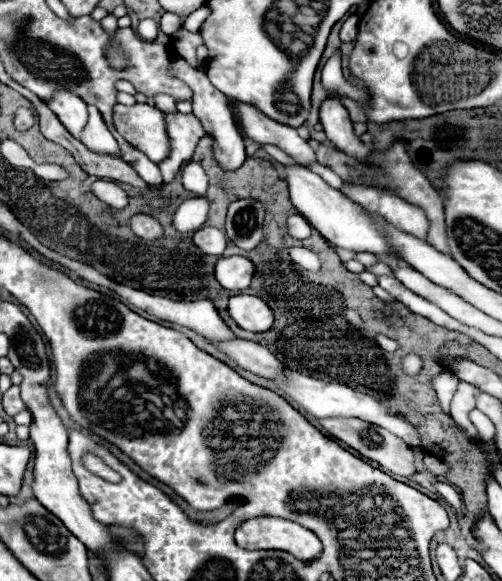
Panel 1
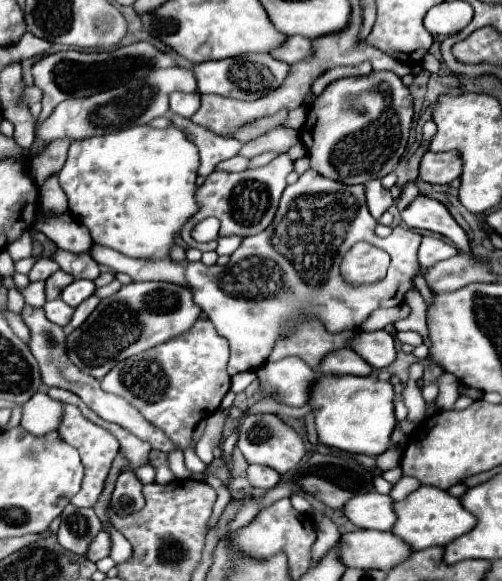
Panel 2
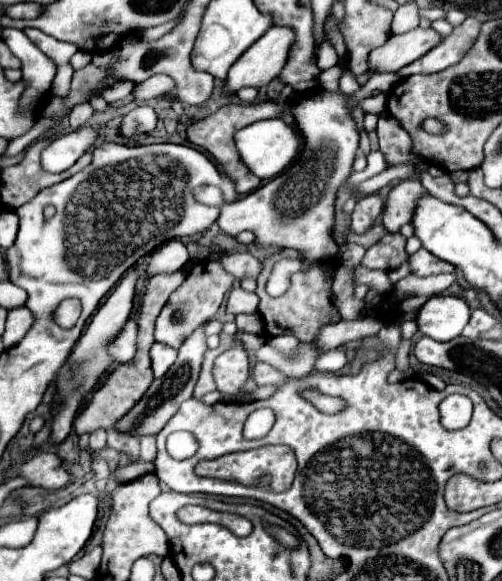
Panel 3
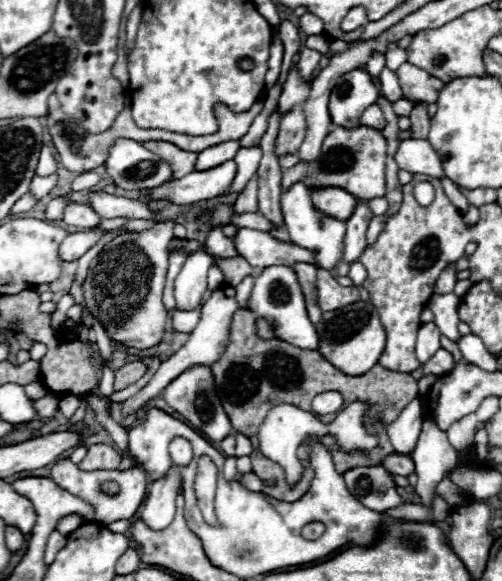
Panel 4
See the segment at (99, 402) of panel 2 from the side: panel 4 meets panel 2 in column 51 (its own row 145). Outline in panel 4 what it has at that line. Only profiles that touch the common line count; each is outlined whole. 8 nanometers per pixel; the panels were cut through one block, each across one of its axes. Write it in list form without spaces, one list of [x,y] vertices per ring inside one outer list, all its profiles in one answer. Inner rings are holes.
[[[334,128],[322,142],[322,156],[312,164],[300,162],[282,174],[282,192],[286,192],[296,182],[304,182],[308,188],[316,186],[338,186],[348,190],[356,198],[380,198],[386,194],[384,182],[384,162],[386,162],[386,138],[376,128]]]

